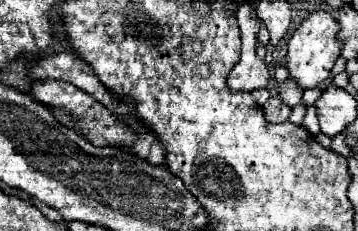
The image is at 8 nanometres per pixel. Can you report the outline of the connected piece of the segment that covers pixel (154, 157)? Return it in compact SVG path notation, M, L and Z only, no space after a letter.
M154 142L154 144L152 144L146 160L148 160L148 164L152 164L152 166L162 166L162 164L164 164L164 148L162 148L160 142Z

